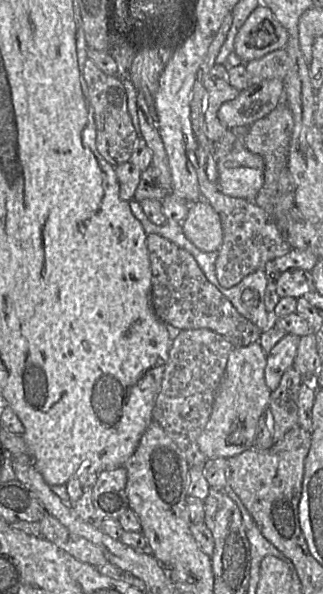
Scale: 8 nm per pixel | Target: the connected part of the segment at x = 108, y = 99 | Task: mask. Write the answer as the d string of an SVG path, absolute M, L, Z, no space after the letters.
M89 58L84 66L83 77L87 83L89 98L94 108L98 152L113 167L128 162L139 135L128 112L127 93L122 80L118 76L105 74Z

